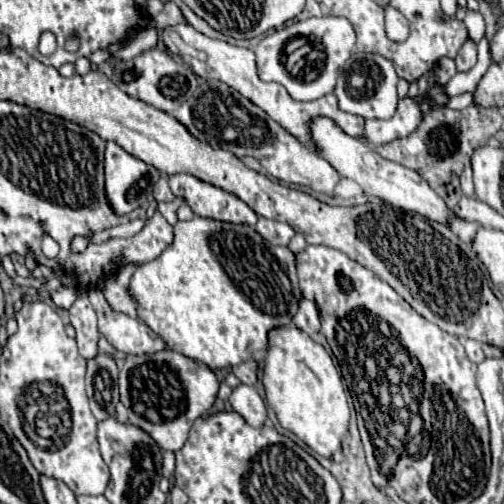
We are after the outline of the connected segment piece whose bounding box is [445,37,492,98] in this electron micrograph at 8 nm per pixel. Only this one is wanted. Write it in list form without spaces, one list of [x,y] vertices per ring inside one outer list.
[[[486,37],[477,44],[477,50],[477,64],[467,72],[456,73],[445,85],[445,92],[448,97],[472,92],[492,64],[489,54],[489,42]]]

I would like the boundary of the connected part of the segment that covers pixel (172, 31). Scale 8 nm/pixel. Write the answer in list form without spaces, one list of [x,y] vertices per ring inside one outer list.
[[[177,24],[177,26],[165,28],[161,32],[161,40],[165,42],[167,50],[171,54],[183,58],[193,68],[193,72],[197,76],[207,78],[207,80],[221,80],[221,82],[229,84],[231,88],[235,88],[237,92],[241,92],[245,98],[249,98],[253,104],[257,104],[263,112],[267,112],[269,118],[273,118],[277,124],[281,124],[289,134],[293,134],[297,140],[301,140],[301,144],[305,144],[313,152],[317,152],[317,148],[313,144],[311,122],[317,116],[329,116],[345,134],[357,136],[359,140],[365,140],[365,118],[361,118],[357,114],[341,112],[335,94],[323,96],[323,98],[313,100],[313,102],[297,102],[297,100],[293,100],[289,96],[289,92],[285,92],[285,88],[281,88],[281,84],[277,84],[277,82],[263,82],[257,76],[257,58],[255,58],[255,52],[249,50],[249,48],[231,46],[231,44],[227,44],[223,40],[211,40],[211,38],[203,36],[201,32],[197,32],[189,24]]]

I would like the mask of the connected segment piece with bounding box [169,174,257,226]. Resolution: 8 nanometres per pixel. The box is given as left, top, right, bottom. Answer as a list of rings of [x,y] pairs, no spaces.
[[[189,174],[169,176],[169,188],[175,196],[183,196],[197,216],[231,224],[257,224],[257,214],[235,194],[201,182]]]

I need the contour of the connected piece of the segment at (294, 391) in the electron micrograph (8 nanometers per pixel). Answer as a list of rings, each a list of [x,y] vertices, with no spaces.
[[[295,326],[271,330],[269,342],[271,346],[263,368],[263,386],[269,406],[277,414],[279,424],[305,442],[309,450],[323,458],[333,458],[343,446],[351,418],[339,370],[327,350]]]

